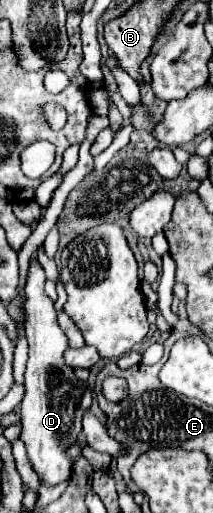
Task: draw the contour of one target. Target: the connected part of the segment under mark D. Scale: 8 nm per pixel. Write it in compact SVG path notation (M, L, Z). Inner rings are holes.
M37 261L29 267L27 277L27 323L25 333L29 341L29 361L25 371L25 397L21 401L21 439L27 445L27 455L47 485L61 483L71 477L69 459L65 459L65 447L77 441L81 433L81 419L85 409L91 405L93 391L87 387L85 381L79 381L71 367L63 363L63 353L67 349L67 339L57 323L57 313L53 301L47 297L45 289L45 273Z

